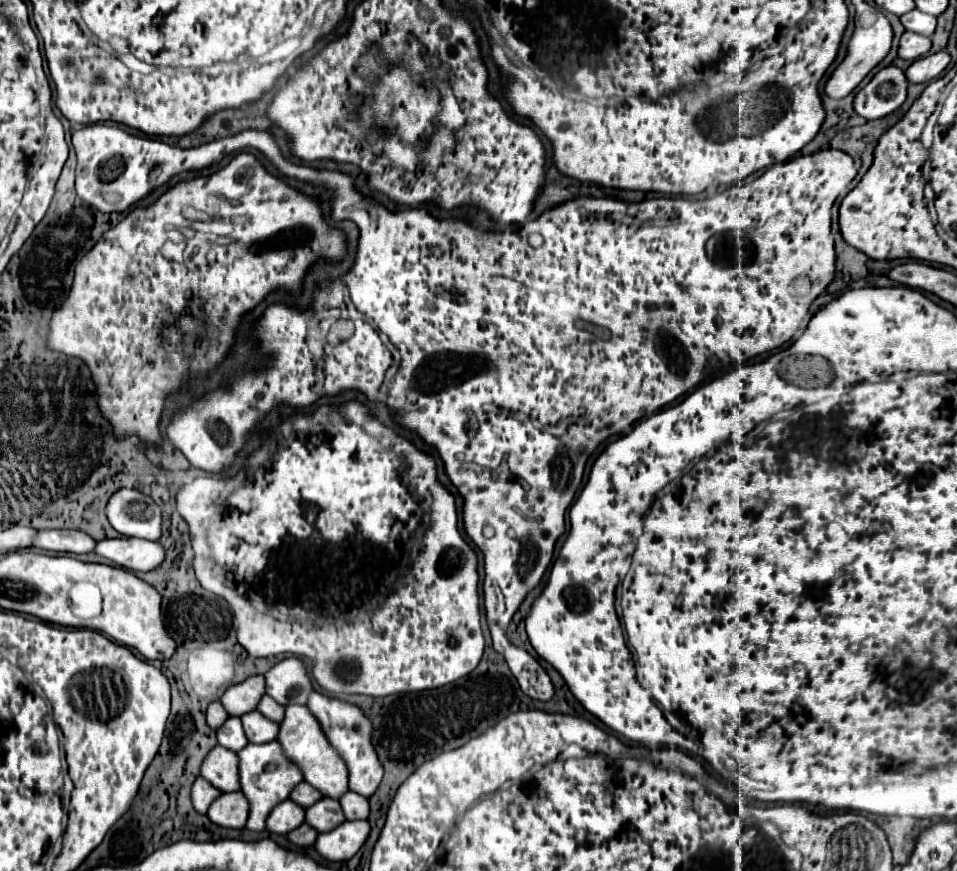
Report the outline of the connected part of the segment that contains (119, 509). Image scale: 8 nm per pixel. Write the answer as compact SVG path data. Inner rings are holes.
M119 489L109 499L107 517L121 535L149 541L159 541L161 537L161 507L141 491Z

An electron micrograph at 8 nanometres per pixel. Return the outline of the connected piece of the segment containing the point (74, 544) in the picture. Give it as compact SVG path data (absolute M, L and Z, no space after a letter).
M39 531L35 539L35 547L45 549L45 551L55 551L55 553L91 553L95 549L97 541L81 531Z

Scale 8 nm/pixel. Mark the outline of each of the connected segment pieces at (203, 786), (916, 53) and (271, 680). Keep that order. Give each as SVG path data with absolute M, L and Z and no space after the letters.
M197 777L193 789L191 789L191 799L193 799L193 807L199 811L199 813L207 813L209 805L221 795L221 791L217 787L213 787L207 779L203 777Z
M905 31L899 43L899 57L901 59L919 59L923 55L927 55L931 49L931 37L913 33L913 31Z
M297 657L279 661L265 673L265 681L267 695L271 695L281 705L305 705L313 693L307 665Z

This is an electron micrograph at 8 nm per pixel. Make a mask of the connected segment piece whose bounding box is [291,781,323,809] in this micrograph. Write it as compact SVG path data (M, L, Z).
M299 783L295 789L293 789L293 793L291 793L291 799L295 801L295 803L299 803L301 807L311 807L313 803L317 803L319 799L321 799L323 795L315 789L315 787L311 787L309 783Z

